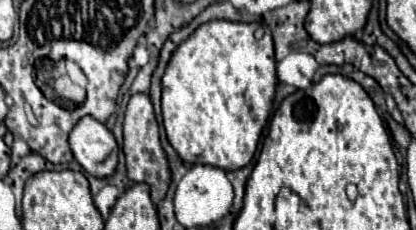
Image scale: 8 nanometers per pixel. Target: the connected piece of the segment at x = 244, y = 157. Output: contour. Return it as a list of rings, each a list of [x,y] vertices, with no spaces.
[[[207,21],[199,25],[171,53],[171,59],[161,79],[161,113],[167,141],[185,163],[201,163],[219,167],[223,171],[233,171],[245,167],[253,159],[261,131],[267,125],[271,113],[277,87],[273,37],[271,31],[265,29],[265,35],[257,39],[257,27],[261,27],[261,23]]]

